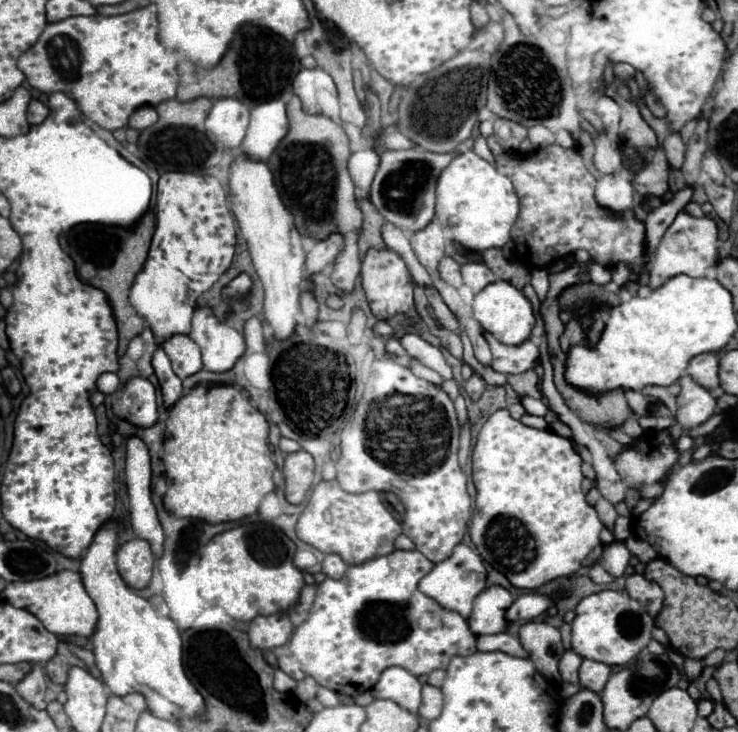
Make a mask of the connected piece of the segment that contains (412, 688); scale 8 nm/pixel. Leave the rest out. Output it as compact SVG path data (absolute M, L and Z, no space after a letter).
M388 667L382 671L380 681L374 685L372 695L376 699L390 699L410 713L418 711L420 705L420 681L402 667Z

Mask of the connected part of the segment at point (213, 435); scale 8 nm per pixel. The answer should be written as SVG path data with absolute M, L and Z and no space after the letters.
M196 385L188 395L182 395L170 409L166 421L164 441L164 467L168 491L164 495L164 507L172 515L206 519L208 523L238 521L256 513L260 501L274 491L272 475L276 471L274 455L268 443L268 421L256 409L250 399L232 385Z

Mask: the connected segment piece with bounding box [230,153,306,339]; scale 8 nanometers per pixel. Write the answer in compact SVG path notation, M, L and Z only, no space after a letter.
M238 153L230 167L230 201L240 233L248 243L254 269L264 285L264 319L274 327L276 339L288 339L294 333L296 313L300 307L300 283L306 253L300 233L294 225L294 215L286 209L270 167L264 161L254 161L246 153Z

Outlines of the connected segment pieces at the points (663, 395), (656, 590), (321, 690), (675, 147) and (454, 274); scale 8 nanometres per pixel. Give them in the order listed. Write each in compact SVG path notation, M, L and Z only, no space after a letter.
M674 383L674 385L670 385L670 387L644 387L642 389L642 393L644 395L650 395L650 397L656 397L658 401L662 401L668 409L670 409L670 413L672 413L672 417L676 417L676 397L678 397L678 383Z
M634 573L626 577L626 591L632 599L638 599L638 603L642 603L642 607L646 607L650 615L656 615L664 605L662 589L658 587L658 583L646 579L644 575Z
M318 687L318 701L324 705L324 707L334 707L340 703L338 695L326 687Z
M672 133L666 137L664 151L666 151L670 167L680 169L684 163L684 153L686 153L686 143L680 139L680 133Z
M444 257L440 261L440 277L452 285L452 287L460 287L462 285L462 277L460 277L460 265L452 259L452 257Z

